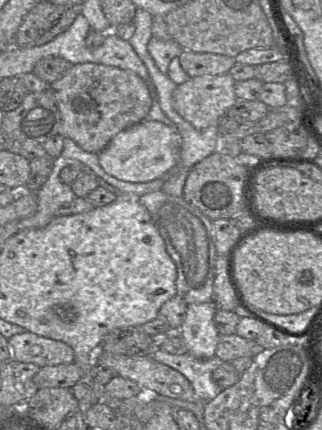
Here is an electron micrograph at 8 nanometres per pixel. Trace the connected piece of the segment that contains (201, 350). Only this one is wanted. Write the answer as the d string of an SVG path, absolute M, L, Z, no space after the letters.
M214 302L187 305L185 320L178 330L173 331L178 332L184 339L188 353L197 358L207 359L213 357L216 353L219 340L219 332L214 323L216 310Z

